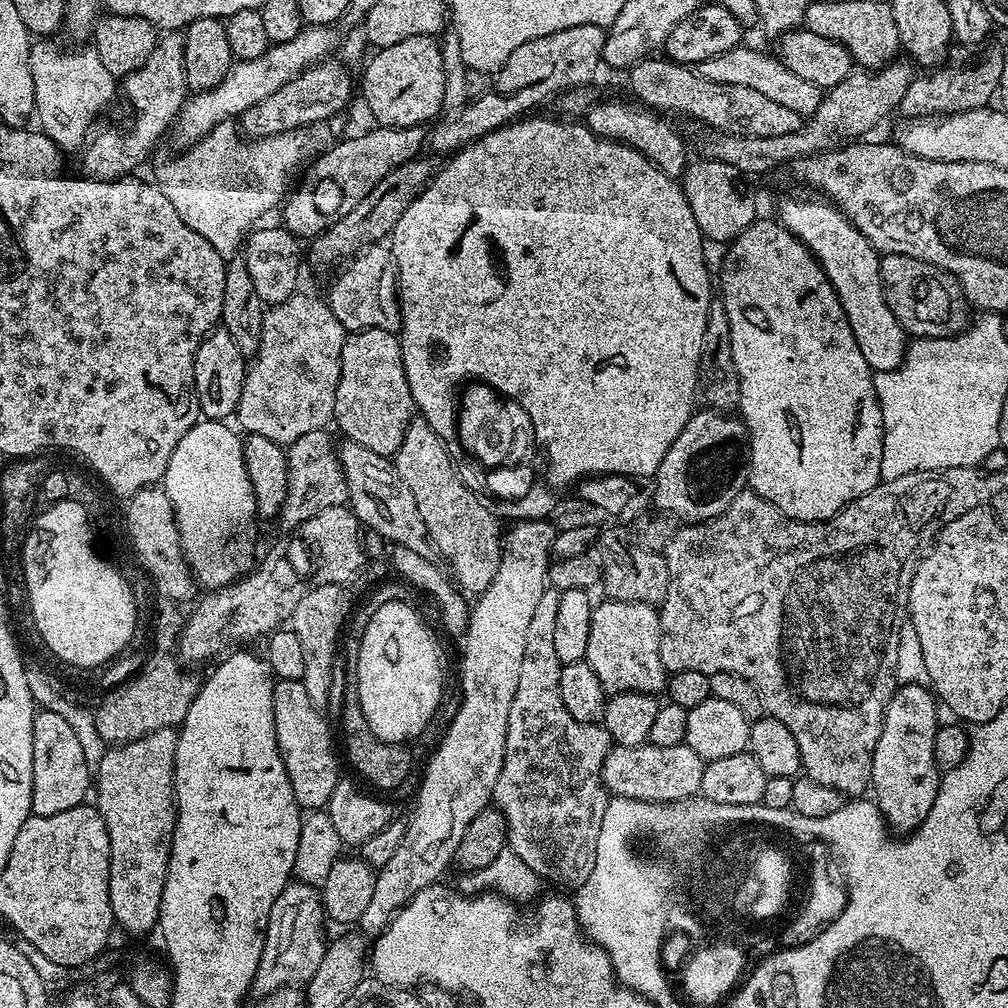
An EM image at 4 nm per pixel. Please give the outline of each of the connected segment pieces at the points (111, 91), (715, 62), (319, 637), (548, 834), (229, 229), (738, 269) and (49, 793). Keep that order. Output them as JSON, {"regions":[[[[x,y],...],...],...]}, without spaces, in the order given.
{"regions":[[[[36,42],[32,45],[35,119],[40,119],[39,127],[44,135],[49,136],[60,149],[83,149],[93,131],[92,123],[96,115],[115,98],[116,92],[118,96],[117,77],[102,66],[102,58],[98,58],[95,47],[84,46],[88,48],[81,52],[55,52],[44,44],[47,43]]],[[[741,46],[734,50],[726,50],[726,54],[714,54],[714,58],[706,58],[706,62],[695,65],[697,76],[710,82],[718,82],[726,86],[746,86],[750,90],[758,90],[758,94],[770,98],[770,102],[778,102],[778,106],[787,106],[801,118],[813,115],[821,102],[822,89],[814,86],[814,82],[806,82],[806,78],[798,78],[775,56],[767,56],[756,48]]],[[[316,584],[309,587],[301,596],[298,606],[294,606],[294,614],[290,621],[290,631],[298,634],[298,642],[302,645],[306,670],[304,671],[304,685],[306,686],[306,695],[310,697],[310,702],[314,706],[323,710],[329,697],[333,695],[332,690],[332,671],[337,671],[338,664],[332,659],[336,656],[336,646],[341,643],[342,629],[346,624],[346,612],[344,616],[344,591],[345,589],[338,584]]],[[[545,587],[542,598],[538,598],[536,609],[530,626],[526,633],[526,651],[522,657],[522,670],[518,674],[518,690],[514,690],[514,702],[510,702],[510,718],[506,726],[506,746],[504,747],[504,757],[502,758],[502,770],[498,774],[498,782],[492,791],[492,798],[495,807],[499,808],[505,818],[507,828],[507,847],[516,855],[516,859],[524,863],[524,867],[534,870],[535,876],[541,881],[552,884],[565,884],[569,890],[575,890],[581,884],[586,884],[590,878],[590,870],[594,870],[594,858],[596,857],[596,847],[598,846],[598,830],[602,826],[602,814],[606,814],[606,806],[610,799],[610,793],[604,786],[604,759],[608,756],[613,747],[612,740],[608,737],[608,731],[600,724],[587,724],[578,722],[566,710],[562,702],[562,694],[558,694],[558,678],[560,677],[561,662],[558,654],[554,651],[554,625],[558,615],[558,602],[560,593],[555,588]]],[[[226,119],[184,150],[181,156],[158,165],[154,177],[166,198],[170,198],[170,206],[178,210],[178,218],[182,218],[190,230],[198,230],[198,234],[225,258],[237,255],[248,233],[263,221],[260,219],[276,203],[277,207],[285,199],[288,175],[308,152],[300,134],[283,132],[257,139],[248,156],[244,153],[243,142],[237,125]]],[[[764,218],[757,219],[756,223],[751,224],[741,236],[736,237],[735,240],[727,245],[726,251],[728,253],[724,256],[724,269],[720,272],[720,280],[718,276],[718,299],[724,303],[726,318],[730,322],[730,346],[734,350],[734,366],[738,370],[738,382],[740,383],[738,416],[748,428],[748,484],[751,491],[757,492],[763,500],[774,505],[782,515],[790,517],[791,520],[803,520],[805,524],[812,524],[815,520],[829,520],[832,516],[838,515],[852,500],[856,500],[862,494],[869,492],[875,484],[881,483],[880,467],[882,466],[882,446],[884,445],[884,423],[882,422],[880,400],[876,396],[876,391],[872,385],[873,370],[866,362],[866,358],[862,358],[862,350],[858,350],[858,342],[854,342],[854,334],[850,330],[850,322],[838,302],[836,291],[832,289],[832,283],[826,278],[822,266],[808,247],[793,232],[786,230],[783,224],[777,222],[775,219],[772,220],[764,220]]],[[[47,710],[37,711],[34,718],[34,790],[32,791],[32,815],[62,814],[62,810],[74,810],[90,796],[93,773],[88,771],[82,746],[62,714]]]]}

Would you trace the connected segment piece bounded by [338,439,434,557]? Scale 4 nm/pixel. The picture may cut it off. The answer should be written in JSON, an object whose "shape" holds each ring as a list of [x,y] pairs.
{"shape":[[[345,439],[338,448],[340,465],[344,476],[348,480],[348,504],[357,520],[367,531],[377,532],[380,539],[389,545],[401,544],[406,550],[414,550],[414,554],[422,554],[431,557],[434,549],[431,540],[428,539],[426,526],[422,522],[422,514],[418,514],[418,502],[414,502],[414,494],[410,494],[410,486],[402,482],[402,478],[396,472],[395,463],[389,457],[382,454],[374,454],[374,450],[366,450],[366,446],[358,446],[358,442]]]}

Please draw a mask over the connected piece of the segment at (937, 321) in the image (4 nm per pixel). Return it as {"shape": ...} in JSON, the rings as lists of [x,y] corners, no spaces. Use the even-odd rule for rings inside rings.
{"shape":[[[906,254],[881,255],[880,281],[886,306],[894,318],[898,318],[909,337],[946,338],[956,336],[969,327],[968,299],[964,297],[960,283],[946,270],[918,258],[906,258]]]}

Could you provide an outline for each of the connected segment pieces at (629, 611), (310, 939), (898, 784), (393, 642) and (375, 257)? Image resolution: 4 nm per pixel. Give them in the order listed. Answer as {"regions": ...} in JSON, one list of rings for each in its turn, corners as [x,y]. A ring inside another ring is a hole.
{"regions":[[[[601,599],[593,607],[590,618],[590,642],[586,642],[584,659],[598,674],[605,692],[647,692],[660,694],[665,691],[669,673],[662,666],[660,653],[660,614],[653,605],[642,602],[618,602]]],[[[299,882],[287,884],[282,890],[282,894],[278,894],[278,898],[274,898],[274,906],[270,906],[270,918],[268,919],[264,945],[262,946],[262,958],[258,962],[258,970],[252,980],[252,992],[257,997],[268,996],[279,988],[303,985],[310,979],[314,974],[314,970],[318,970],[318,966],[324,957],[326,947],[324,924],[326,925],[324,903],[320,901],[319,891],[310,884],[301,884]]],[[[906,684],[892,693],[892,701],[884,715],[882,738],[872,755],[871,791],[884,816],[884,823],[893,833],[907,834],[919,828],[940,789],[942,775],[934,762],[934,734],[938,701],[927,687]]],[[[388,600],[386,606],[378,606],[355,649],[362,712],[370,730],[384,743],[407,745],[415,741],[444,693],[446,673],[440,661],[440,644],[410,605],[408,600]]],[[[384,242],[365,247],[350,265],[352,268],[337,278],[332,293],[326,296],[328,305],[334,310],[334,318],[338,318],[349,333],[360,332],[363,328],[399,333],[398,277],[391,247]]]]}

